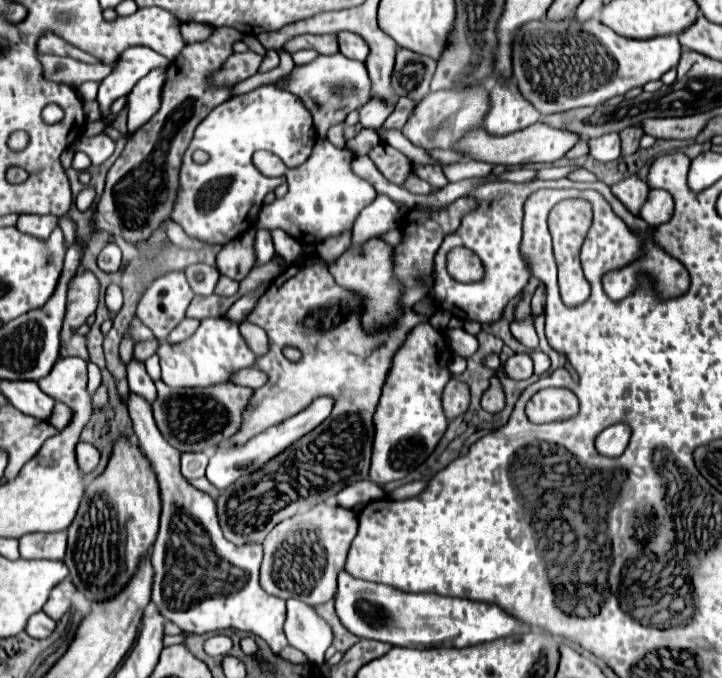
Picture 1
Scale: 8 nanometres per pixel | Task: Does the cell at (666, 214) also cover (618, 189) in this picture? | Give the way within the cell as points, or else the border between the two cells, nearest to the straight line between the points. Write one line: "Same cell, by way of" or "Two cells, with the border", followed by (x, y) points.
Two cells, with the border (639, 216), (640, 208), (642, 207), (642, 204), (644, 204), (644, 202), (646, 202), (646, 200), (648, 199), (648, 194), (650, 193), (651, 189)

